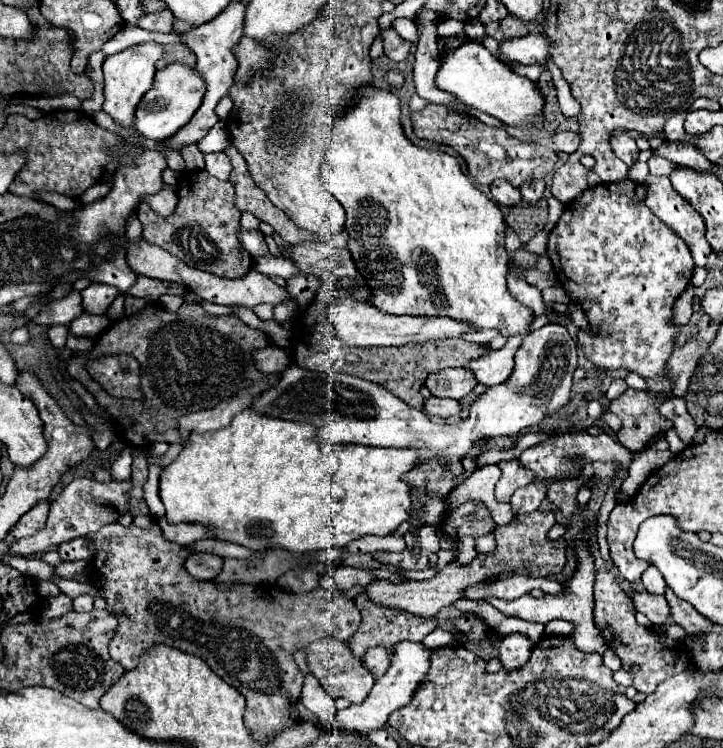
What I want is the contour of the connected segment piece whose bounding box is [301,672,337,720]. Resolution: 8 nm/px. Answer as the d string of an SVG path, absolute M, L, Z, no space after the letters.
M303 674L303 694L301 694L301 702L313 712L317 714L321 720L331 720L333 712L337 710L333 704L333 698L327 696L321 688L321 684L315 680L313 674Z

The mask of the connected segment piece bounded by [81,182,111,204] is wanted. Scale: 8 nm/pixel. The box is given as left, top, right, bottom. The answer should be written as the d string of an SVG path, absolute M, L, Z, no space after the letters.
M99 182L99 184L95 184L95 186L91 186L83 196L81 196L81 202L83 204L91 204L91 202L97 202L97 200L101 200L101 198L105 198L105 194L111 190L111 186L109 184L105 184L105 182Z

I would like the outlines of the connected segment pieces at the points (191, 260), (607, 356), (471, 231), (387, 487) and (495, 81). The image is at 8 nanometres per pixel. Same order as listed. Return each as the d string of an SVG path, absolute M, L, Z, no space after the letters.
M183 172L179 186L179 202L169 216L159 216L145 202L137 208L137 218L143 224L143 240L155 244L191 268L211 272L221 278L241 278L253 268L253 256L247 254L237 238L241 212L233 208L233 184L221 182L201 172Z
M635 180L603 182L587 188L567 204L557 226L551 230L547 256L551 258L557 280L563 284L571 302L585 312L589 328L581 328L577 332L577 342L585 358L603 370L637 372L647 382L649 396L653 398L659 414L673 422L679 438L685 444L691 444L697 424L687 412L685 398L673 394L673 380L667 374L667 360L671 358L675 340L681 332L681 326L673 320L673 304L687 288L695 264L687 244L645 206L643 194L645 186Z
M365 84L353 90L353 96L347 100L347 110L339 112L339 118L333 126L333 132L329 136L329 144L325 146L325 164L321 168L321 176L325 182L325 188L341 202L345 208L345 228L349 232L349 252L355 260L355 266L359 272L363 272L367 284L373 288L373 306L387 314L411 314L411 316L449 316L455 320L469 322L475 330L483 328L499 328L505 338L513 334L525 334L529 324L533 322L533 314L529 308L519 304L507 290L507 250L503 242L503 214L499 206L487 198L461 170L461 164L455 156L441 152L441 150L431 150L431 148L421 148L415 146L403 132L401 126L401 100L399 96L389 90L389 88L379 88L373 84Z
M247 406L233 416L231 424L215 432L191 432L181 454L163 468L159 478L159 496L167 510L167 520L195 520L207 524L215 538L235 542L253 550L267 544L291 552L327 550L347 546L359 536L385 536L409 518L413 492L403 474L417 466L415 448L379 448L363 444L327 444L317 440L317 426L307 422L263 416Z
M465 42L457 52L447 56L439 66L435 84L445 92L455 94L467 106L499 118L507 126L527 132L545 128L545 96L541 88L529 78L515 74L479 42Z

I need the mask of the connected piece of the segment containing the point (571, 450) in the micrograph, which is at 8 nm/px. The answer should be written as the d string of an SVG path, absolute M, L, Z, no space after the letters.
M577 432L577 434L557 434L541 444L535 444L531 448L527 448L519 460L535 472L537 480L545 480L545 478L573 478L579 476L579 468L571 466L573 456L581 456L583 464L585 462L595 462L595 460L603 460L603 458L611 458L613 462L625 462L625 466L631 466L635 454L631 450L627 450L621 442L617 442L615 438L611 438L609 434L599 434L599 436L589 436L587 432Z

